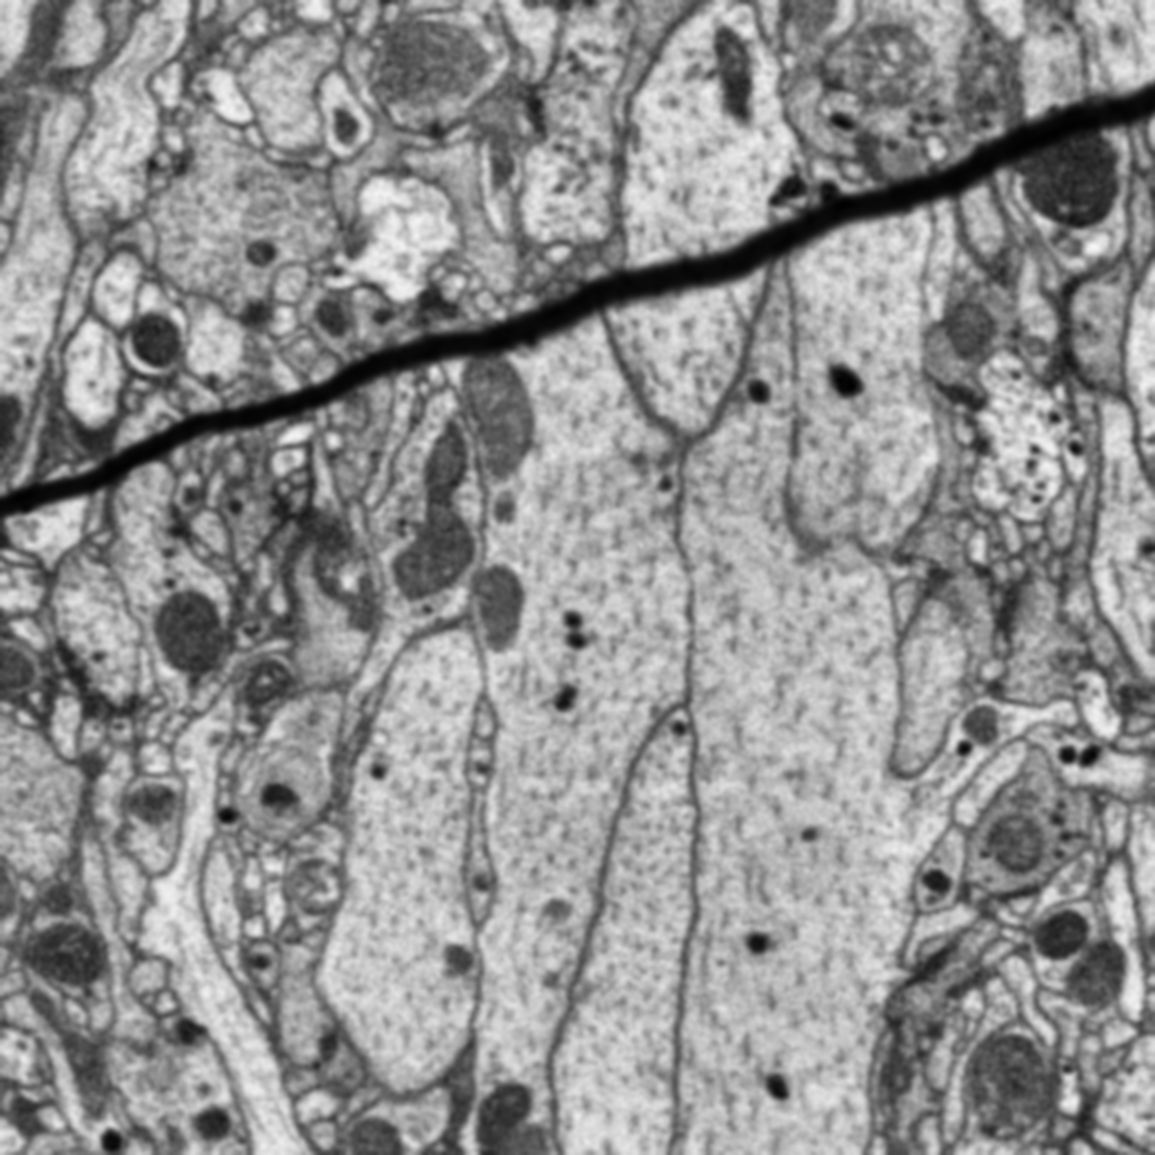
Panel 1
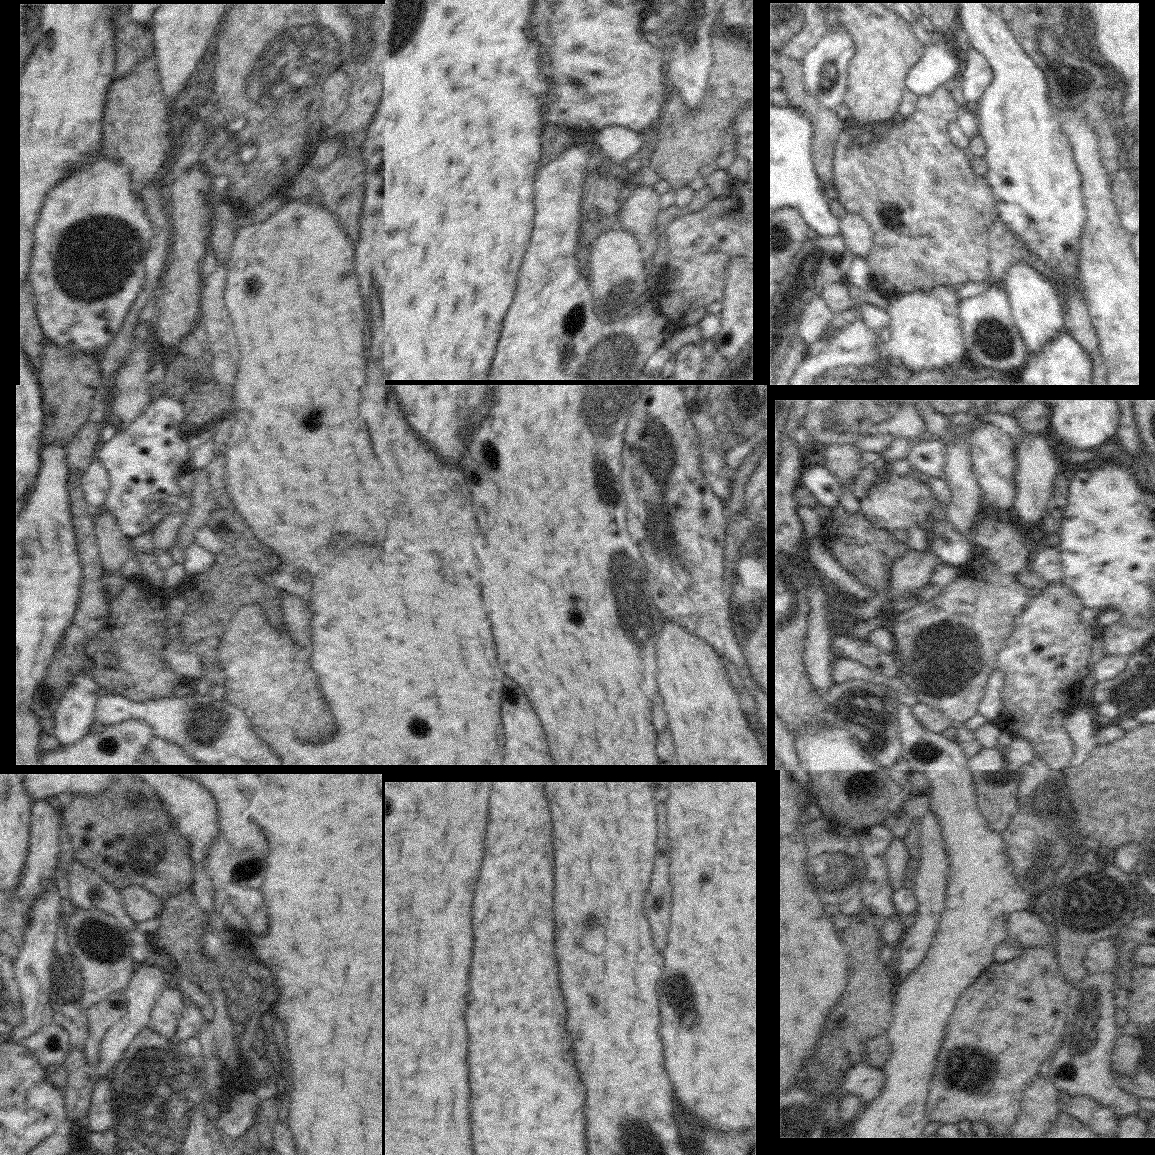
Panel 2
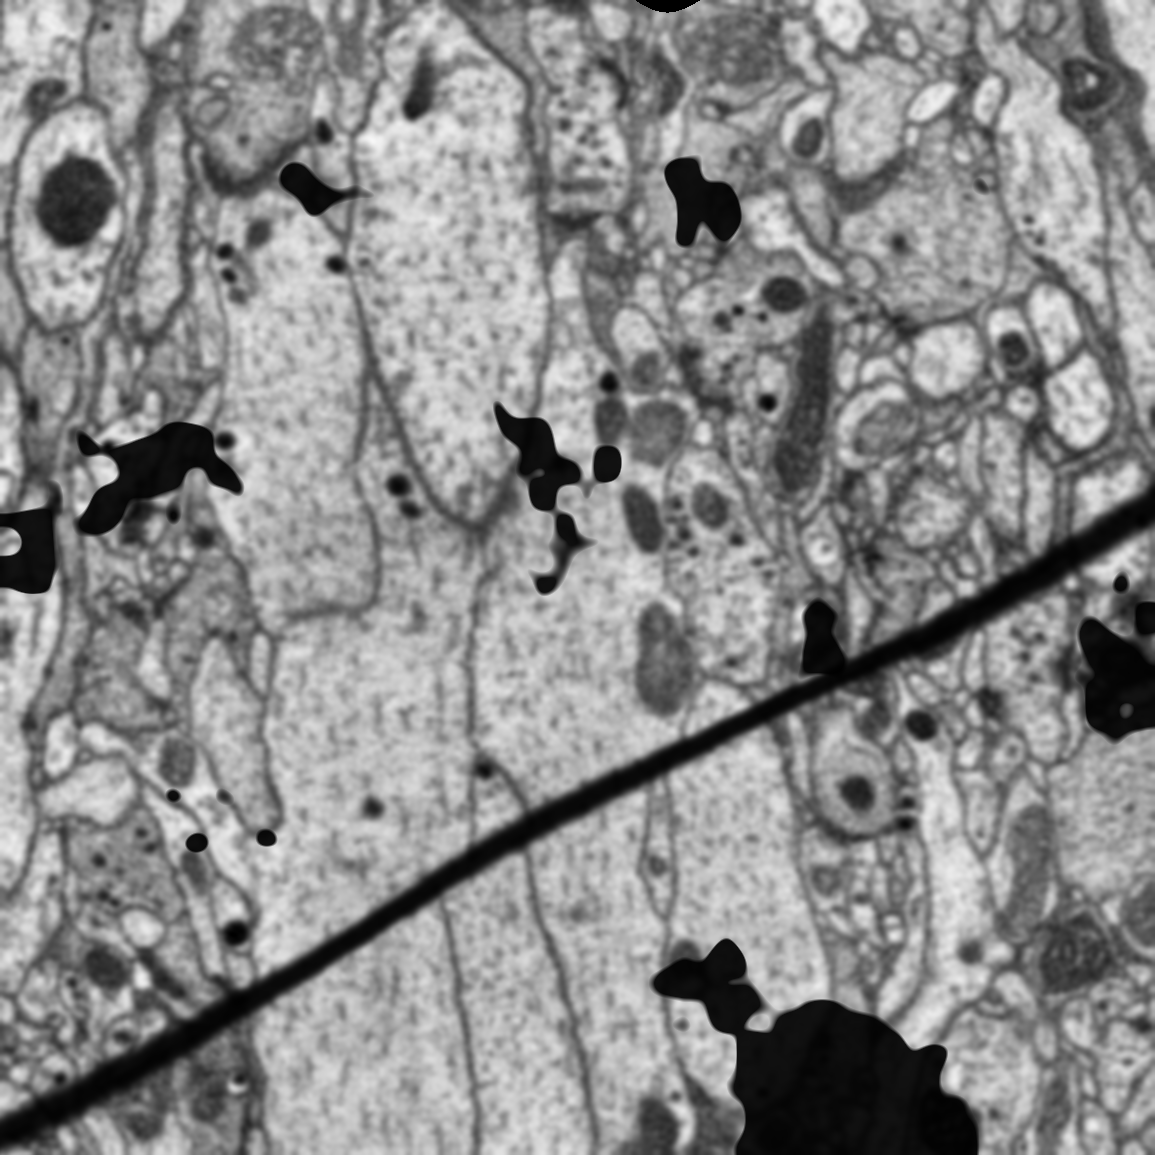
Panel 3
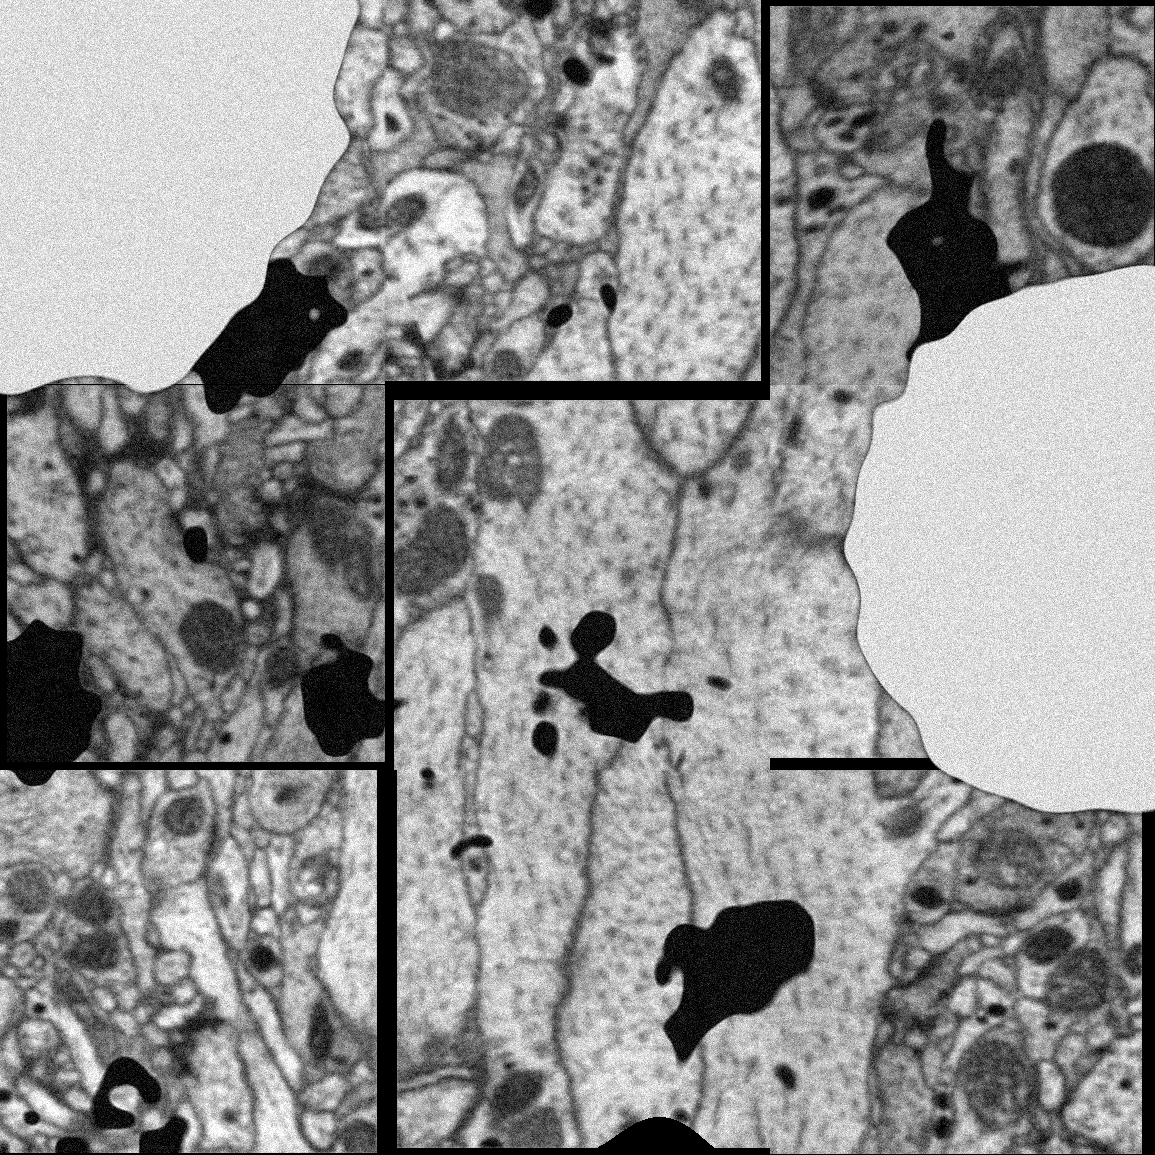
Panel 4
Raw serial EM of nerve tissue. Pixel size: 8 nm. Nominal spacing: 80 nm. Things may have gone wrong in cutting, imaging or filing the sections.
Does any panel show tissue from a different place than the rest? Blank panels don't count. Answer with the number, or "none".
none

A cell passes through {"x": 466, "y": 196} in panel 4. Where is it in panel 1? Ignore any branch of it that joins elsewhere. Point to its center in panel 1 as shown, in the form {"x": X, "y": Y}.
{"x": 404, "y": 224}

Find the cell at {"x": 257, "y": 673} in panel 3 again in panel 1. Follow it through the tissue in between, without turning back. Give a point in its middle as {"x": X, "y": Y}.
{"x": 906, "y": 596}

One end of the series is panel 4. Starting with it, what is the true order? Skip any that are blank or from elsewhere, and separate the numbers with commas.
4, 1, 2, 3

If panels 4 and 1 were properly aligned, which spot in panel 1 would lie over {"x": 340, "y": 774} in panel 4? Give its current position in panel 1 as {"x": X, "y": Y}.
{"x": 340, "y": 785}

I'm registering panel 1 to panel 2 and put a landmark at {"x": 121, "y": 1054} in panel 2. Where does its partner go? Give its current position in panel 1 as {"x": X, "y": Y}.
{"x": 1045, "y": 1046}

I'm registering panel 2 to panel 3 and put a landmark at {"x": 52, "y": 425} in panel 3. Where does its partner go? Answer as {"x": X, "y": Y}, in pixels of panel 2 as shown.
{"x": 68, "y": 436}

